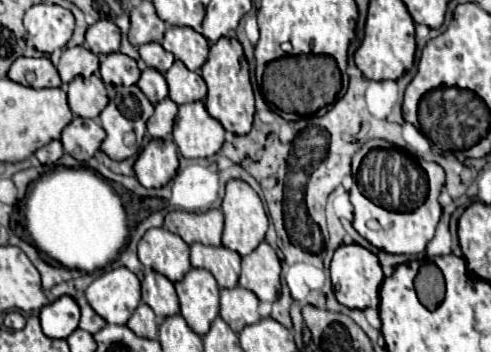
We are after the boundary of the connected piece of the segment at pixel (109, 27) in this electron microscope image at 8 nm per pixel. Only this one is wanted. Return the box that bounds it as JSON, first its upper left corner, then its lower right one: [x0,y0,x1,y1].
[86,21,120,55]

